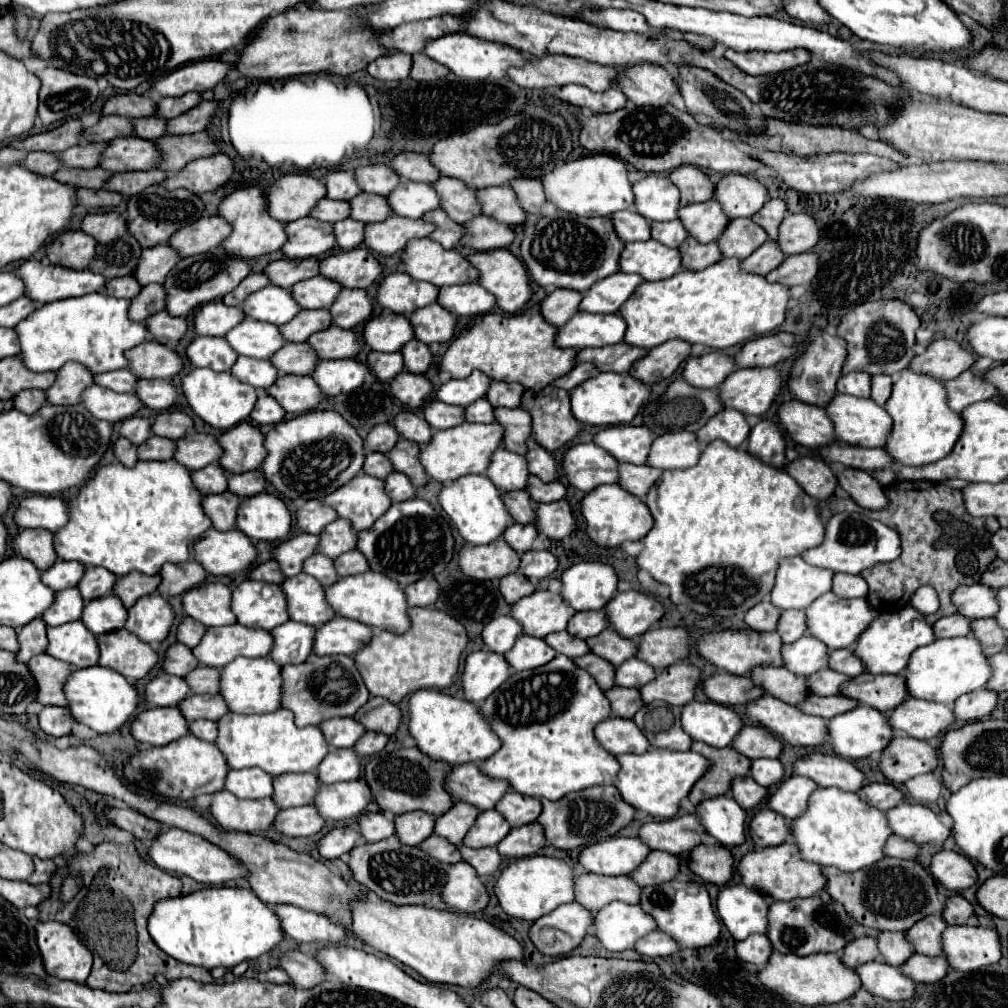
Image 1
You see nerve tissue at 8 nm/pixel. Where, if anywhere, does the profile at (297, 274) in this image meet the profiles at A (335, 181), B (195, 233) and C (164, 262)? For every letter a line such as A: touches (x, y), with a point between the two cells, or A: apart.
A: apart
B: apart
C: apart

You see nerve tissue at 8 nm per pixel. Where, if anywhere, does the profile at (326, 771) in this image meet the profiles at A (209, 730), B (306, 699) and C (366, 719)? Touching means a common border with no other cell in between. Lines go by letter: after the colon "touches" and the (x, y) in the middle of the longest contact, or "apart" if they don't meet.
A: apart
B: apart
C: apart

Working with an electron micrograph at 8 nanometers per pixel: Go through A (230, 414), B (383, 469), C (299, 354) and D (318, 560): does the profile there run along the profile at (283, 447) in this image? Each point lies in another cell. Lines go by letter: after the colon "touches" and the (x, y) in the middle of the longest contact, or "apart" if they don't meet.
A: apart
B: touches (363, 462)
C: apart
D: apart

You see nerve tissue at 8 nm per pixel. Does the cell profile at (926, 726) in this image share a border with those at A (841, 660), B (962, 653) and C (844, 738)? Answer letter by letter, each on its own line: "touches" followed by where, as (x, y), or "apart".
A: apart
B: touches (929, 700)
C: touches (888, 725)

